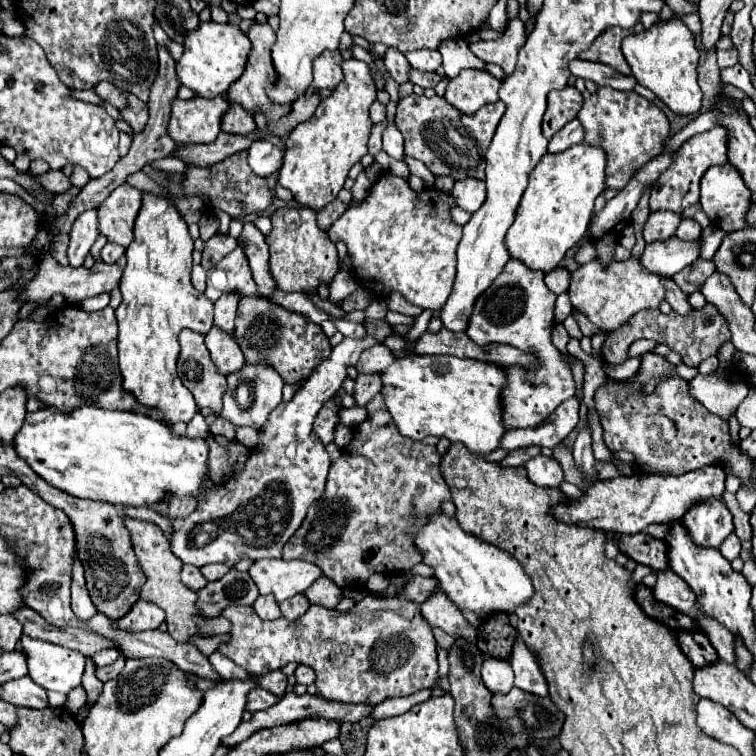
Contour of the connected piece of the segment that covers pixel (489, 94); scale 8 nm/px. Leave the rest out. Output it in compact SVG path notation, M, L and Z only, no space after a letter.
M463 70L459 76L449 80L445 98L463 114L475 114L481 106L497 102L497 90L501 80L493 78L485 70Z

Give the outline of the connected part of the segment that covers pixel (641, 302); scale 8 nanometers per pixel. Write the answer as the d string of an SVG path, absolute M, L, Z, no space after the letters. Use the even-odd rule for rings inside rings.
M629 258L625 262L611 262L603 268L599 262L587 262L571 272L571 286L569 286L571 304L589 316L589 320L601 330L617 330L623 326L633 314L643 308L659 308L661 300L665 298L665 286L659 274L651 274L643 270L639 260Z

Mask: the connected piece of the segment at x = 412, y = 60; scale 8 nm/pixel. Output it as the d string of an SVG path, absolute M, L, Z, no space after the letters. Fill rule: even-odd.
M415 50L415 52L407 52L405 58L415 70L435 72L441 66L441 54L437 50Z

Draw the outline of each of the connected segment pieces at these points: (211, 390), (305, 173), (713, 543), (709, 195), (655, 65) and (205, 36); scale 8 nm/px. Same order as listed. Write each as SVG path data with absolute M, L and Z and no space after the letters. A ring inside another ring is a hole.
M183 330L179 334L181 354L177 360L177 372L185 388L193 394L197 408L211 408L213 414L221 414L221 398L227 390L225 376L215 368L203 342L203 334Z
M351 58L343 62L343 74L343 82L319 104L315 116L299 124L299 128L293 128L285 140L285 158L279 170L279 184L291 190L295 202L315 212L337 198L351 166L367 154L367 140L373 126L369 106L373 104L377 90L371 80L369 66Z
M703 500L683 516L683 526L693 536L695 544L719 548L721 542L735 530L733 516L723 500Z
M715 164L711 166L705 174L703 180L699 182L699 204L703 212L709 216L713 224L717 224L725 232L733 230L743 230L747 228L747 208L751 206L751 194L743 194L743 178L735 166L727 164Z
M679 18L669 22L659 20L653 28L627 36L623 40L623 56L631 66L633 78L663 100L671 112L689 116L701 110L701 90L697 84L699 52L695 48L695 36Z
M201 22L195 32L187 34L183 42L183 56L177 60L177 78L183 86L191 88L195 96L215 98L227 94L227 88L243 74L247 56L251 50L251 42L245 32L235 24L217 24L217 22Z

